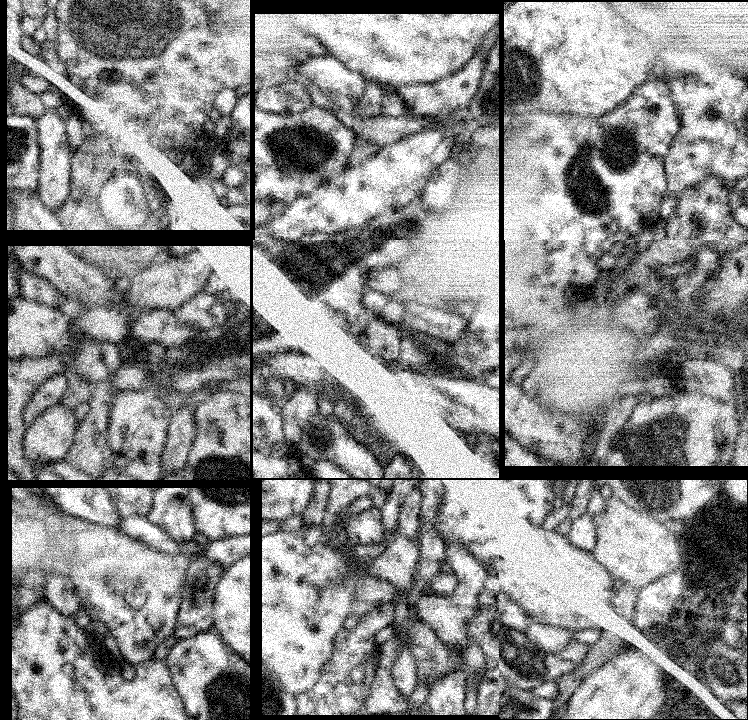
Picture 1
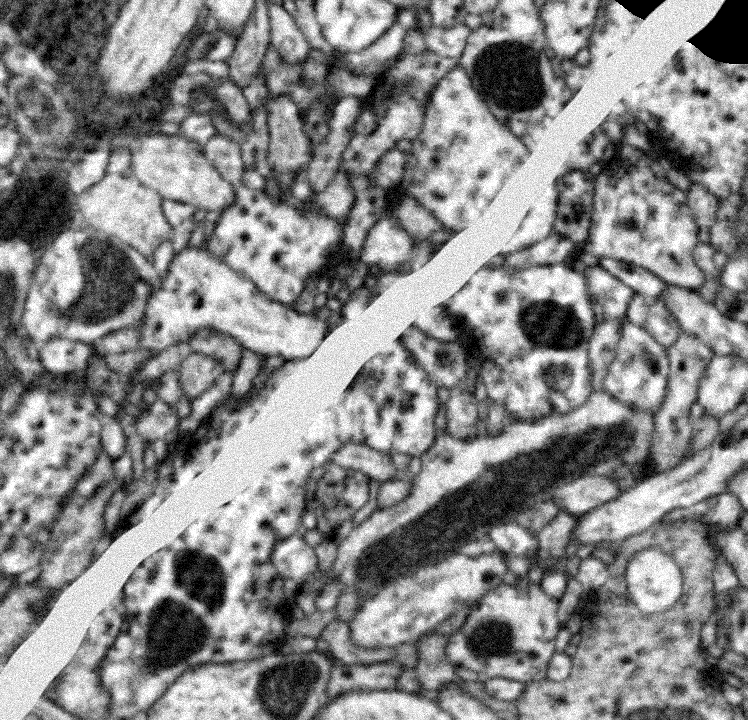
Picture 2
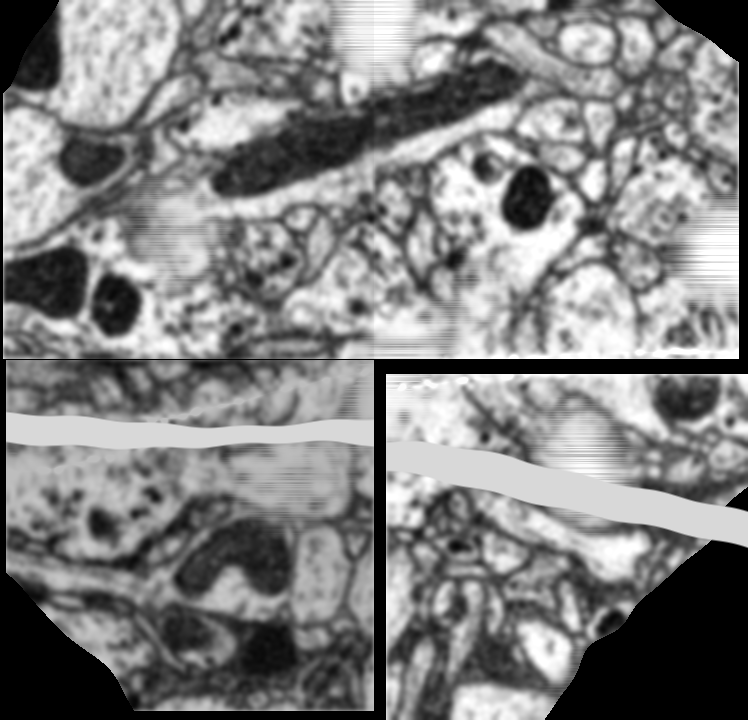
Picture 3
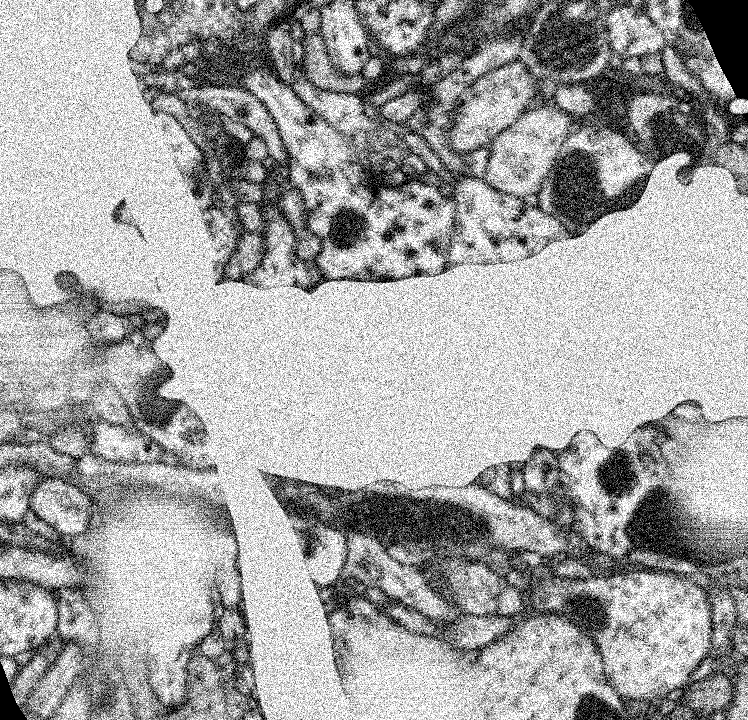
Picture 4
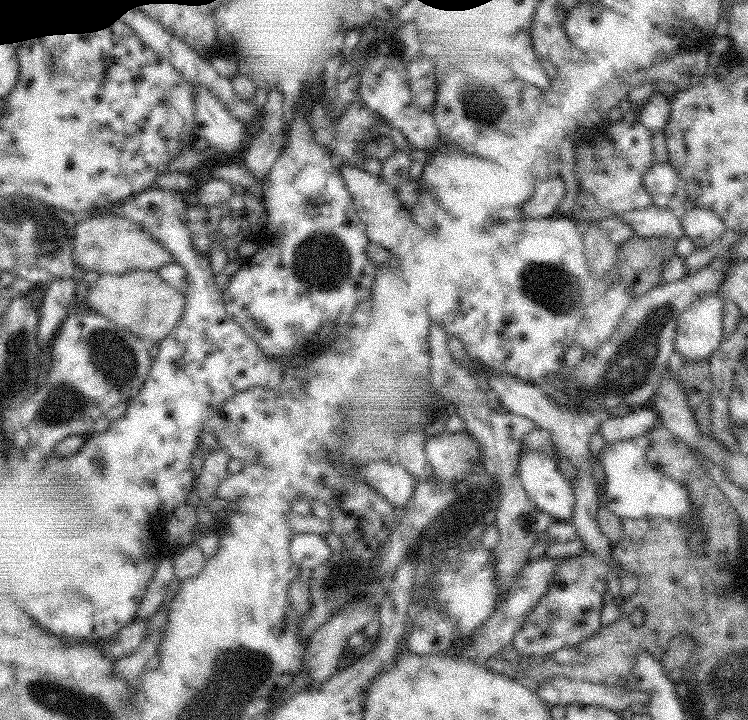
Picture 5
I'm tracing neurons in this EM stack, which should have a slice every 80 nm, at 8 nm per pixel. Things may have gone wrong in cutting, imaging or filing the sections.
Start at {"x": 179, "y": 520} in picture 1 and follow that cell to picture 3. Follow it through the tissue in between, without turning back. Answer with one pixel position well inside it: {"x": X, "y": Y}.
{"x": 593, "y": 180}

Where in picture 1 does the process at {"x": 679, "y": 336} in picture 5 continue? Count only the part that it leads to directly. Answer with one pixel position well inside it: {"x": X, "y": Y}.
{"x": 47, "y": 439}

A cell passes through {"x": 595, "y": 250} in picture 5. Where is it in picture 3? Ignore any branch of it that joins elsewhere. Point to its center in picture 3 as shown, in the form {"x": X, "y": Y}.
{"x": 566, "y": 159}

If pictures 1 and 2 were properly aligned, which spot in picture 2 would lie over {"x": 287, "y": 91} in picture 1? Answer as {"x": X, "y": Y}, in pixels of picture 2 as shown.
{"x": 503, "y": 701}

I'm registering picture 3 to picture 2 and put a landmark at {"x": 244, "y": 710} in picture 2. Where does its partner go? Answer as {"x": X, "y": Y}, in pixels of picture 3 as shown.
{"x": 42, "y": 178}

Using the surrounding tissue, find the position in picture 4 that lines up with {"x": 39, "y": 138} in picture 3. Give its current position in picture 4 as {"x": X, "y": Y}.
{"x": 622, "y": 656}

